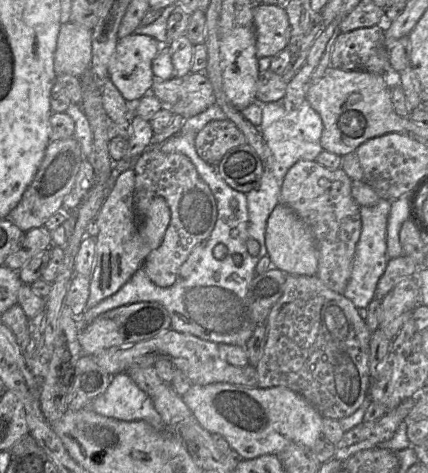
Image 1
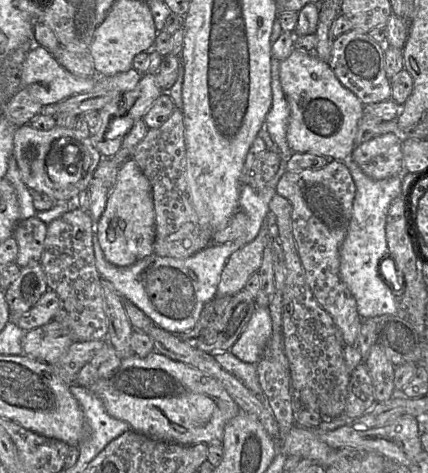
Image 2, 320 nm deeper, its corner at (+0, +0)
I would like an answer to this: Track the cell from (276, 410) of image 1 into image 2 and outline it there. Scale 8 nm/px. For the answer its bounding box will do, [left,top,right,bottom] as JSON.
[88,351,241,445]

